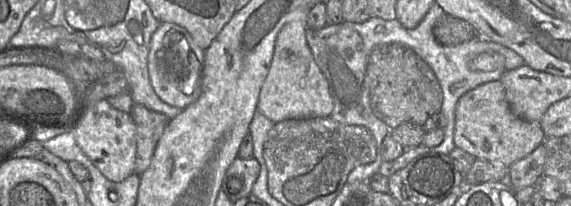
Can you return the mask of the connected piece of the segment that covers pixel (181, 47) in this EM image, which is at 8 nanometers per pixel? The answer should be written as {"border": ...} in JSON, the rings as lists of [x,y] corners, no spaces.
{"border":[[[160,23],[153,33],[148,54],[148,72],[151,85],[157,96],[165,103],[185,108],[201,94],[202,70],[205,50],[193,40],[190,33],[175,23]]]}

